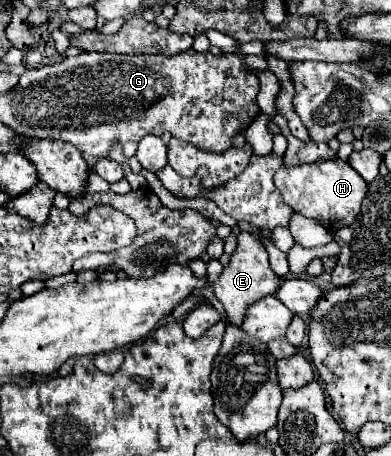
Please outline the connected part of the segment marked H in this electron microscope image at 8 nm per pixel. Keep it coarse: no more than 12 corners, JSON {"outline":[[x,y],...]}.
{"outline":[[338,158],[282,166],[290,208],[332,234],[356,220],[368,182]]}

